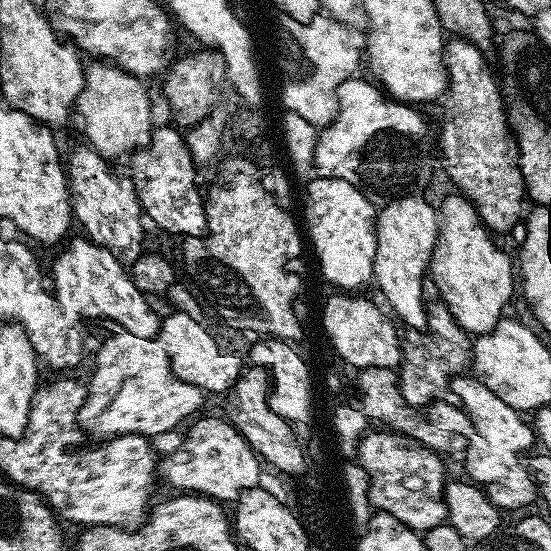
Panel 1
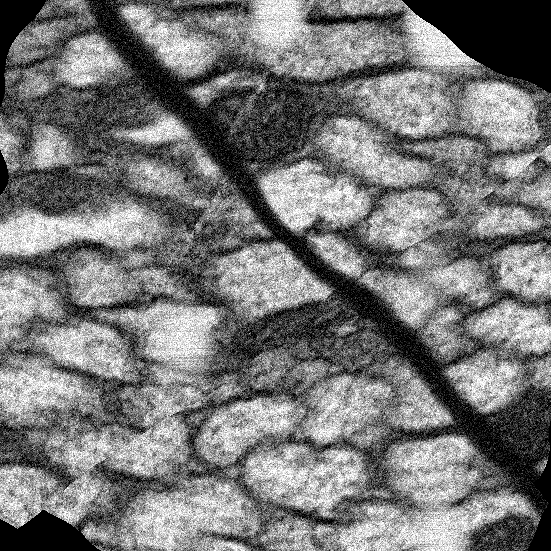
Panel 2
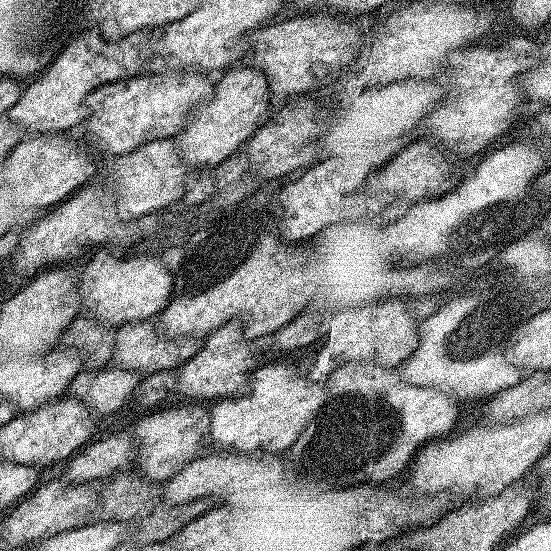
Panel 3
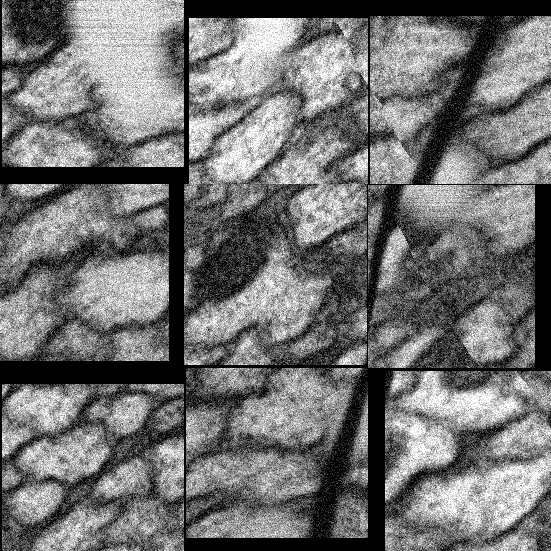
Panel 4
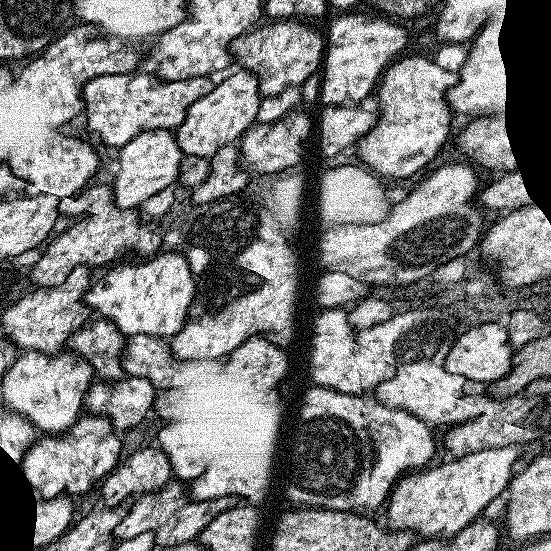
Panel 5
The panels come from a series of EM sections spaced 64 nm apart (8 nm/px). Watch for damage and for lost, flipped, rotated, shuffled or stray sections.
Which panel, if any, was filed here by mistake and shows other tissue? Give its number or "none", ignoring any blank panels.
none

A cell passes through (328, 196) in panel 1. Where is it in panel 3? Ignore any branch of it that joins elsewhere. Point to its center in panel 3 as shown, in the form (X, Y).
(281, 403)

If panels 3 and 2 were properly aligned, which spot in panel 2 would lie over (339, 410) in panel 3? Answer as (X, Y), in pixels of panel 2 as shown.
(263, 147)

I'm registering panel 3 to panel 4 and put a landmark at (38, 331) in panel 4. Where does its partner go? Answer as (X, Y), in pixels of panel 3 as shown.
(46, 330)

